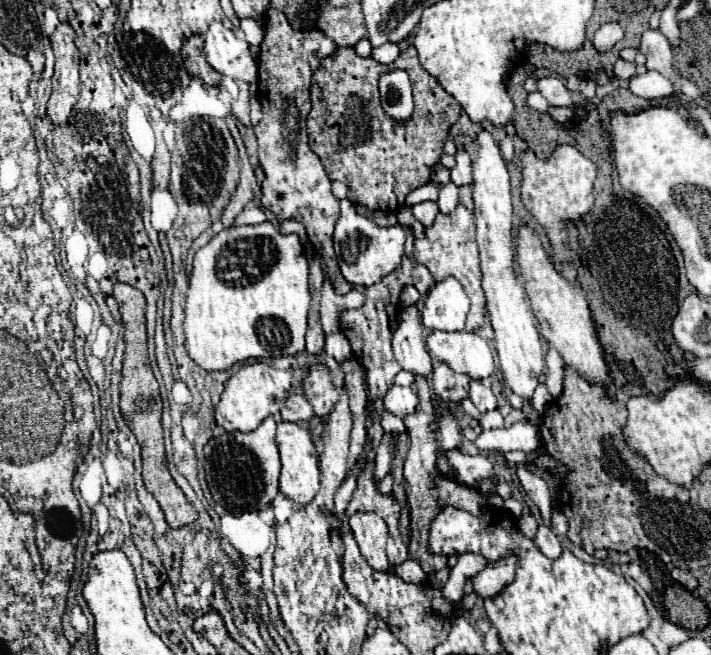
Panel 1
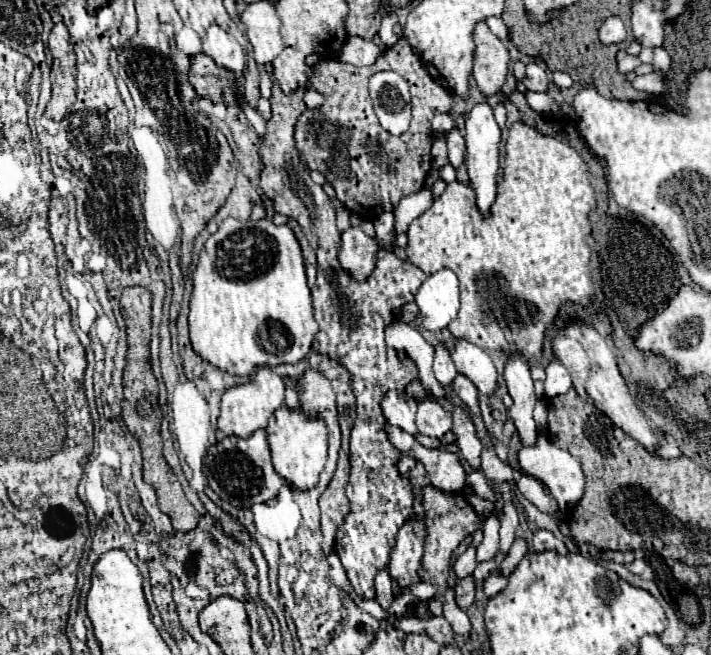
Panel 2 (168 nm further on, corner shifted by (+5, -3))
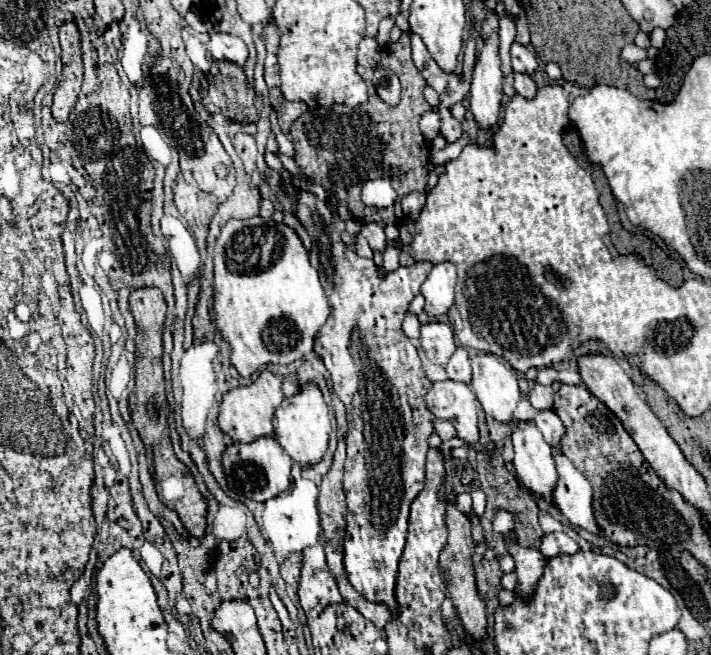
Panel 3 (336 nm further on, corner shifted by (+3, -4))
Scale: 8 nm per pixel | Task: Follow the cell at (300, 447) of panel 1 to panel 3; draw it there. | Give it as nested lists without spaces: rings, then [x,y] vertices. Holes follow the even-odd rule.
[[[306,384],[296,396],[286,398],[276,408],[272,422],[274,422],[274,440],[284,448],[284,452],[292,458],[292,462],[306,468],[306,466],[314,466],[322,460],[322,456],[328,448],[332,424],[328,418],[328,406],[316,384]]]

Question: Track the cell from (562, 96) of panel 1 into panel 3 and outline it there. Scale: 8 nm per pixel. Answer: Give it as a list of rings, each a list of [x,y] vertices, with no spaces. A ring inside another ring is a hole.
[[[514,42],[512,48],[510,48],[510,54],[512,54],[512,68],[514,68],[514,72],[524,72],[524,74],[532,76],[538,70],[536,54],[532,50],[526,50],[526,46]]]

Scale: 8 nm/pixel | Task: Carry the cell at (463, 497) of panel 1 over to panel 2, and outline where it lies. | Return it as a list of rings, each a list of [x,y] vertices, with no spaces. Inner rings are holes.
[[[424,487],[424,509],[426,509],[426,527],[428,537],[424,545],[424,559],[420,577],[422,581],[430,581],[434,585],[446,585],[446,577],[450,571],[450,557],[452,551],[462,543],[466,535],[472,535],[478,527],[478,515],[472,505],[462,497],[462,493],[442,493],[436,487]]]

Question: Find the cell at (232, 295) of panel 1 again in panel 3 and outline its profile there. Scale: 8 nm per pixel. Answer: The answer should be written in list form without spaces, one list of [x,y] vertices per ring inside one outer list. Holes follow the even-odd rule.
[[[260,216],[248,220],[228,220],[214,246],[214,302],[212,322],[220,336],[230,344],[230,364],[240,376],[250,378],[268,364],[292,364],[312,352],[314,338],[328,318],[328,300],[324,296],[318,272],[310,266],[308,252],[298,234],[286,224],[264,220]]]

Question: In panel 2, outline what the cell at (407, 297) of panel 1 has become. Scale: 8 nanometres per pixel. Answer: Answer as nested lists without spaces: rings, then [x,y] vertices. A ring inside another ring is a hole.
[[[450,269],[430,275],[416,293],[422,325],[428,331],[444,329],[458,315],[458,279]]]

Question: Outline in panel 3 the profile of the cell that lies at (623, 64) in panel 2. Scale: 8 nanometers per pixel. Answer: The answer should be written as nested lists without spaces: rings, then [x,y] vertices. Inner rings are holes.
[[[628,44],[622,48],[622,58],[628,62],[628,64],[638,64],[642,60],[646,60],[646,50],[638,48],[636,44]]]

